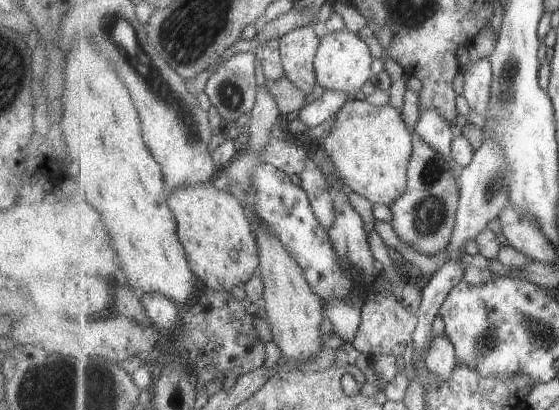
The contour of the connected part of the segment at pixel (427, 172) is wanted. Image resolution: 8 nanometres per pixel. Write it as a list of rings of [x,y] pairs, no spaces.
[[[404,91],[402,97],[402,120],[406,122],[412,134],[412,154],[408,166],[408,188],[406,194],[394,206],[394,230],[396,234],[426,256],[442,255],[450,244],[455,230],[457,213],[461,198],[459,178],[450,168],[450,162],[440,154],[432,144],[415,133],[415,124],[419,115],[419,96],[417,92]]]

